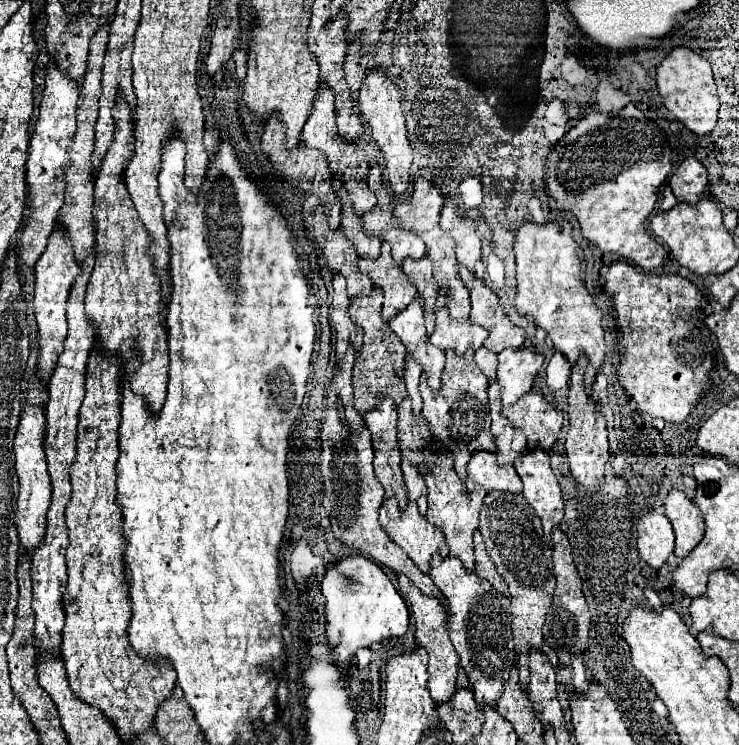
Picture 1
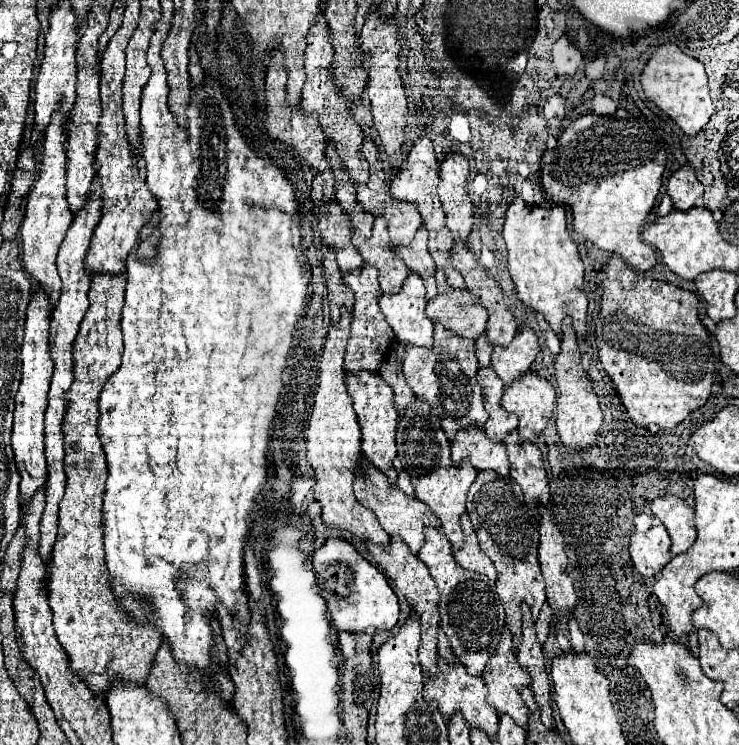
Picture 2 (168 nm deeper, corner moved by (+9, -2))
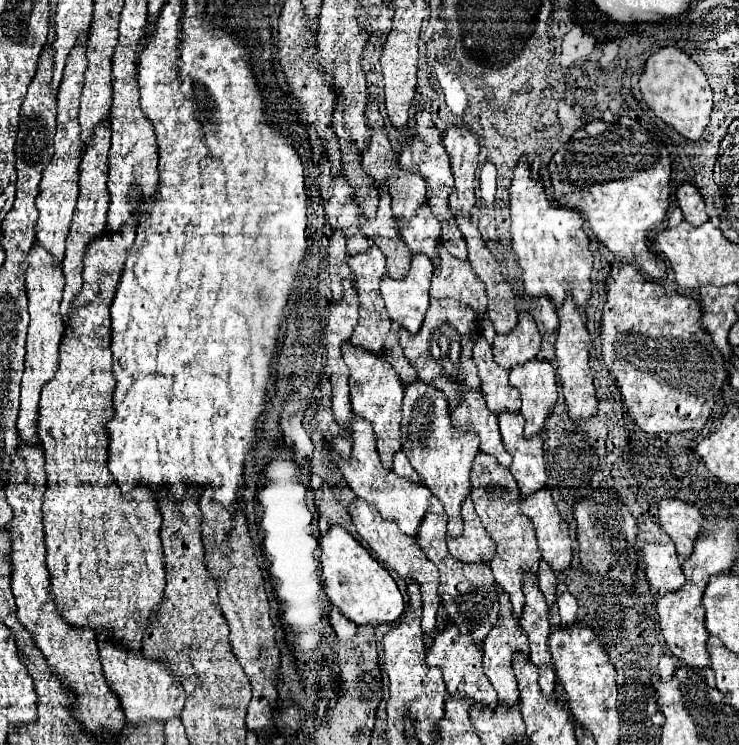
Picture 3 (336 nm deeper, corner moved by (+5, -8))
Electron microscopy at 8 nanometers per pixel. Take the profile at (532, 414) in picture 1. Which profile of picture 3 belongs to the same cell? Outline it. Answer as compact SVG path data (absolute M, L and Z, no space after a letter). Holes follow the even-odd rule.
M529 360L511 370L509 382L521 392L521 414L525 418L525 436L541 432L545 418L557 402L555 368L547 360Z

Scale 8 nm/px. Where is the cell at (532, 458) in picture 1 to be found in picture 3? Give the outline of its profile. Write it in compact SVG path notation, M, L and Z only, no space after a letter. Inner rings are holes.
M501 412L499 426L505 450L513 456L513 464L509 470L519 484L521 496L527 498L539 488L543 488L547 480L543 460L543 440L539 434L529 440L523 436L525 420L521 414Z

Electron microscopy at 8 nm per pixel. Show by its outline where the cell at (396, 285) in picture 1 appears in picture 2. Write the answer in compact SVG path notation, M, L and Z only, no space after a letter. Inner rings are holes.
M375 218L371 238L361 238L361 258L365 264L377 266L381 294L397 294L409 276L407 266L395 256L395 250L389 244L383 218Z

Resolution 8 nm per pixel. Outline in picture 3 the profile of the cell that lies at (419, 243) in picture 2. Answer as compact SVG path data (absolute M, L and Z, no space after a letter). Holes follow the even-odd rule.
M421 204L421 208L417 208L413 220L407 220L407 222L401 220L399 232L401 232L403 242L409 246L409 250L413 254L427 254L433 260L433 264L437 266L437 262L439 262L437 246L439 246L439 238L441 238L441 224L433 216L433 212L427 204Z

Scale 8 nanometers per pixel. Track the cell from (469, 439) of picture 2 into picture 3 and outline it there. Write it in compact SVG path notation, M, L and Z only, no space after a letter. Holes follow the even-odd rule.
M463 392L459 396L457 406L451 408L451 418L461 430L465 430L465 426L469 426L469 430L477 432L477 436L481 438L483 452L493 454L499 460L499 464L503 464L507 468L511 466L509 464L511 456L507 454L507 450L503 448L503 442L501 442L497 416L493 416L493 412L489 412L481 392Z

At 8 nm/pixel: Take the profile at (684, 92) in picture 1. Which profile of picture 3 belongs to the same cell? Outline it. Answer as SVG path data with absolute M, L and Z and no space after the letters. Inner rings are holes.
M667 46L649 56L645 72L639 78L639 90L645 104L665 124L675 128L687 140L699 140L709 124L713 94L705 72L679 48Z

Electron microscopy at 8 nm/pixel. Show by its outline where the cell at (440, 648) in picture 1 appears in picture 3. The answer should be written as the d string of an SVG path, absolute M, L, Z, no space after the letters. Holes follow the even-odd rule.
M355 498L351 500L349 504L349 514L353 518L353 524L359 532L359 536L367 542L367 546L371 548L371 552L387 566L387 568L393 568L401 578L415 578L421 586L421 600L423 600L423 618L421 618L421 626L423 626L423 632L425 636L433 634L435 632L435 614L437 614L437 608L439 608L439 594L437 594L437 586L439 586L439 574L437 574L437 566L433 566L425 552L421 550L421 546L417 544L415 538L411 536L405 536L397 524L393 524L391 520L385 520L381 518L381 514L377 512L377 508L373 508L371 504L367 504L365 500L361 498Z

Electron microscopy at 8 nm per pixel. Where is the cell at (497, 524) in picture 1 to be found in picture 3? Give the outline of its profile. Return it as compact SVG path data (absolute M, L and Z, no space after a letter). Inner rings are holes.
M479 452L475 456L473 468L471 468L471 498L473 498L477 514L481 516L485 530L491 534L491 538L497 544L497 550L495 550L493 560L489 562L489 568L495 576L495 582L499 586L503 586L503 590L509 594L515 618L521 618L523 574L525 572L537 574L541 552L537 546L533 522L519 508L519 486L517 486L515 478L511 476L511 472L503 464L497 464L497 460L493 456Z

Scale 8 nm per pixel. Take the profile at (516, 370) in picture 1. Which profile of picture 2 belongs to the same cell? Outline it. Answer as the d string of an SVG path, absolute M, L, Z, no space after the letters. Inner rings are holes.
M521 328L509 346L495 346L491 354L491 368L505 386L521 378L539 354L539 342L531 328Z

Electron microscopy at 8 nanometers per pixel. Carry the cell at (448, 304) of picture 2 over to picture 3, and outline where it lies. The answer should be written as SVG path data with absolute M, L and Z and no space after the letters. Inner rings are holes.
M439 244L439 268L431 278L431 298L455 298L467 302L477 314L487 312L485 284L473 272L469 260L455 260L443 244Z

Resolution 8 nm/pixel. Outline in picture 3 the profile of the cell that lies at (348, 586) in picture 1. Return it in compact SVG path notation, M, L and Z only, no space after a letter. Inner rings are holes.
M331 526L321 534L321 576L325 592L333 606L337 606L355 624L383 624L395 622L403 612L403 596L393 576L343 528Z

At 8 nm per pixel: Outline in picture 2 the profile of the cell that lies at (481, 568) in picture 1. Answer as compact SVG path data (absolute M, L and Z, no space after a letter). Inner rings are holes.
M467 514L461 516L461 530L463 530L463 534L465 534L465 546L463 546L459 552L455 552L457 564L459 564L461 568L465 568L465 570L479 572L479 574L485 574L487 578L495 580L495 578L497 578L497 576L495 576L497 572L495 572L491 560L489 560L489 558L483 554L483 550L479 548L475 530L473 530Z

